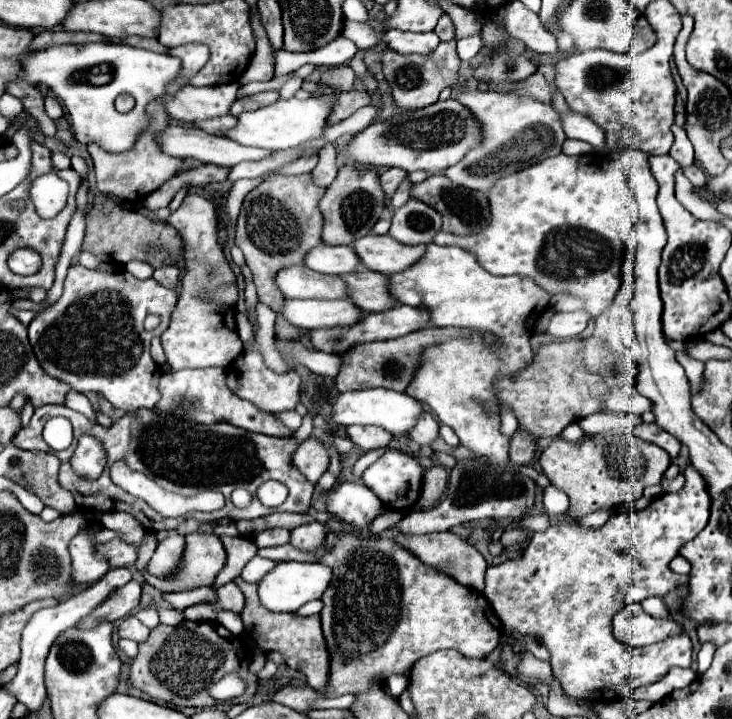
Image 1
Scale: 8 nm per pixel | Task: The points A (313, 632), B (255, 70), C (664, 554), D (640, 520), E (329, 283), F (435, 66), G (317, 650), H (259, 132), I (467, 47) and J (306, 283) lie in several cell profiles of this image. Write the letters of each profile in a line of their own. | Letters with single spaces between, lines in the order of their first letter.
A G
B
C D
E J
F
H
I

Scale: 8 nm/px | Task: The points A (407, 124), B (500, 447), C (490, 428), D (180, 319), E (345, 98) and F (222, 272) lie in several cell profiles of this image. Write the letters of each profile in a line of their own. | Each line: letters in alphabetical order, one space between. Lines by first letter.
A
B C
D F
E

